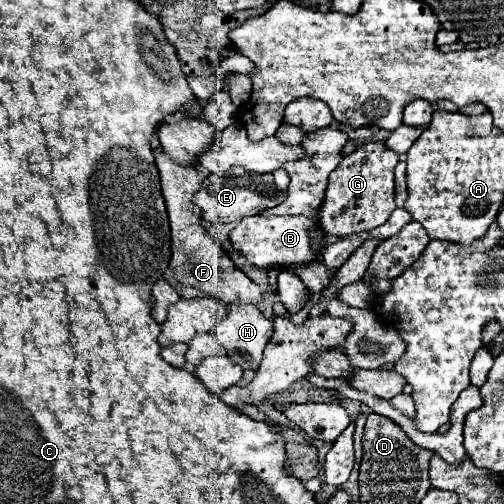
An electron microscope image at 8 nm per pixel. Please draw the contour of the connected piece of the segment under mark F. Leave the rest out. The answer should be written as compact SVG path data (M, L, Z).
M160 148L154 150L154 158L160 170L162 180L162 196L168 206L170 216L170 230L172 230L172 258L168 264L168 270L164 272L164 280L176 288L180 298L198 298L198 296L214 296L216 300L224 304L260 304L262 302L262 290L256 282L252 282L234 262L232 258L222 250L220 244L216 244L208 230L200 226L202 212L192 202L194 194L202 188L204 176L198 172L198 168L184 168L166 156Z

